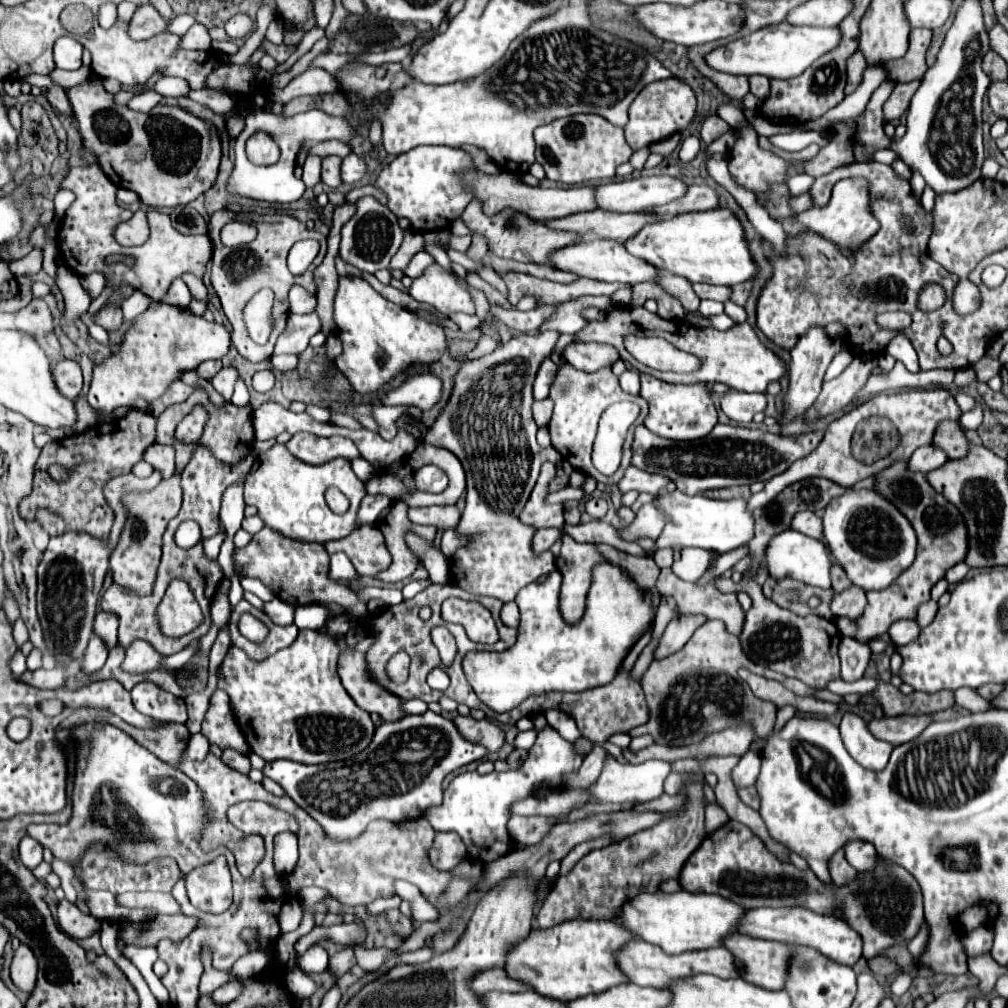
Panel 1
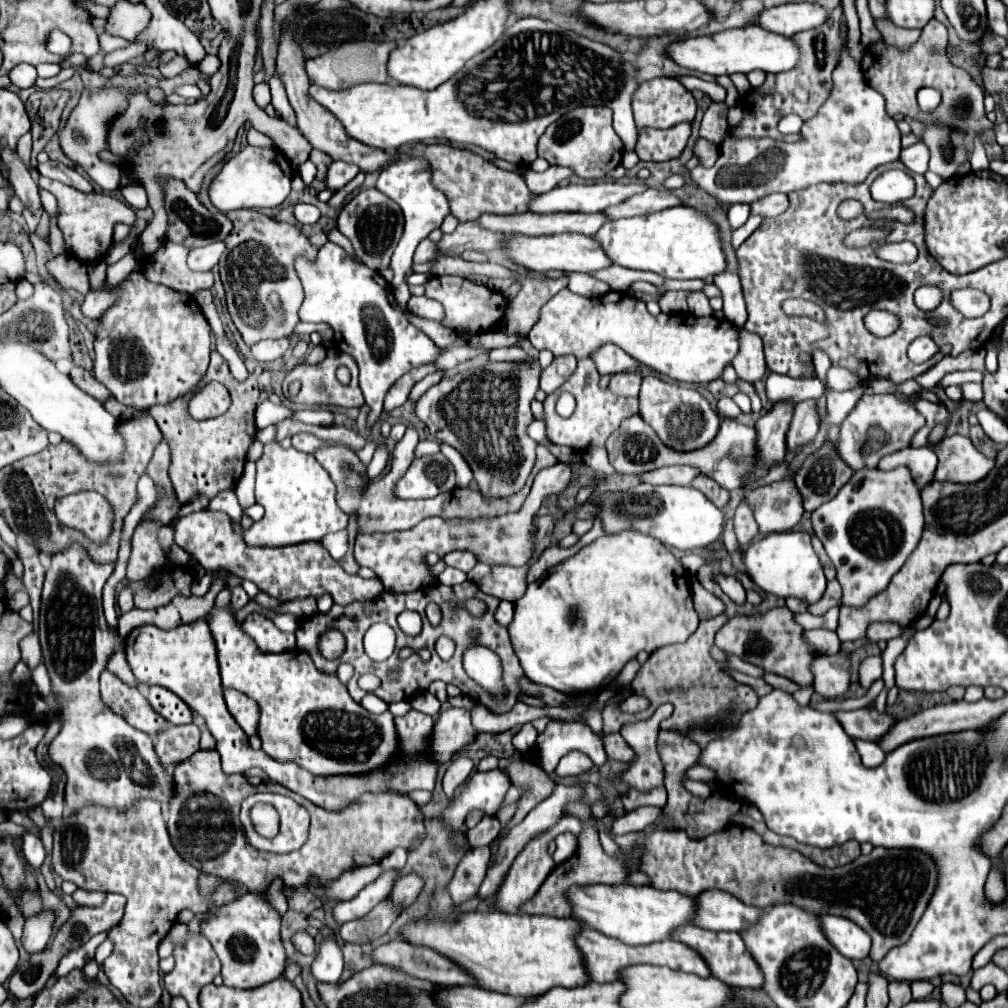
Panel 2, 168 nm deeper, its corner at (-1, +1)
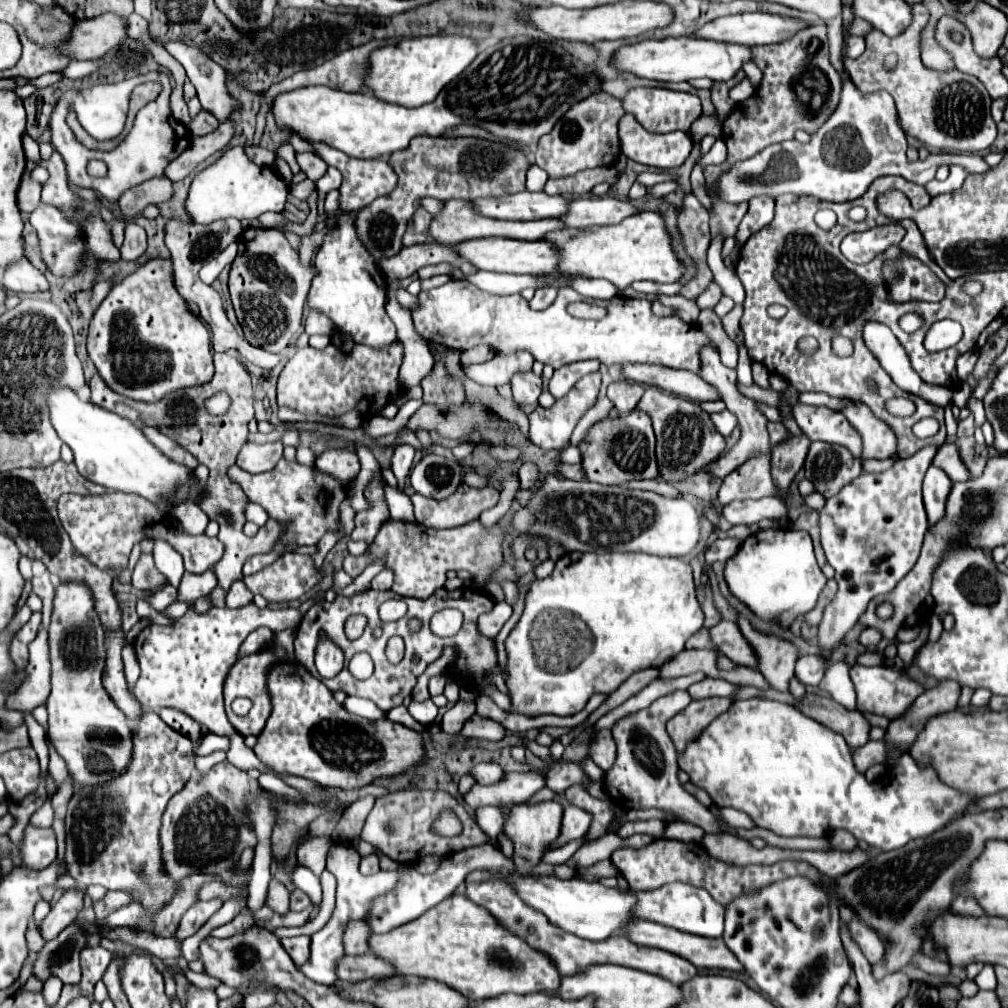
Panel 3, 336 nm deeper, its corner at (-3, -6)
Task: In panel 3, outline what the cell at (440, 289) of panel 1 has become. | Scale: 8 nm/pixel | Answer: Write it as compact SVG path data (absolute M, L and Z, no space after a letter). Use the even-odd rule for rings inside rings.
M450 279L432 291L420 291L418 307L410 313L416 333L430 343L440 343L456 351L466 351L482 343L492 347L496 355L526 349L536 361L552 365L554 369L582 359L598 359L604 365L656 363L698 373L698 351L702 343L714 345L698 327L684 323L680 317L654 315L652 303L644 299L618 295L612 301L590 301L608 309L608 315L600 321L570 317L566 305L572 301L582 301L582 295L572 289L560 289L556 301L548 309L532 311L522 295L494 297L486 295L466 279Z

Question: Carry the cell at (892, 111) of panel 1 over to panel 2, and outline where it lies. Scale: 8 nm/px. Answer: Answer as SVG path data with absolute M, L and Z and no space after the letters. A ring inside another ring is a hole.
M932 18L924 28L920 40L906 52L900 52L892 46L870 44L862 58L862 72L866 82L876 88L886 98L886 112L888 116L910 116L920 122L924 122L924 112L920 112L916 104L916 92L922 86L934 86L940 88L944 100L940 102L940 108L936 108L936 116L940 120L948 120L948 124L956 124L958 128L968 128L968 132L982 132L986 128L992 128L992 122L984 116L984 94L980 86L968 76L964 68L956 68L948 62L944 56L944 50L948 46L948 30L942 22Z

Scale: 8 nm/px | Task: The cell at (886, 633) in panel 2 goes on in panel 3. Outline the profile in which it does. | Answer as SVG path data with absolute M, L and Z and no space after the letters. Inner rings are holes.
M872 627L862 629L862 633L860 633L860 637L858 637L860 645L864 645L864 647L874 647L874 645L878 645L880 639L882 639L880 631L878 631L878 629L872 629Z

